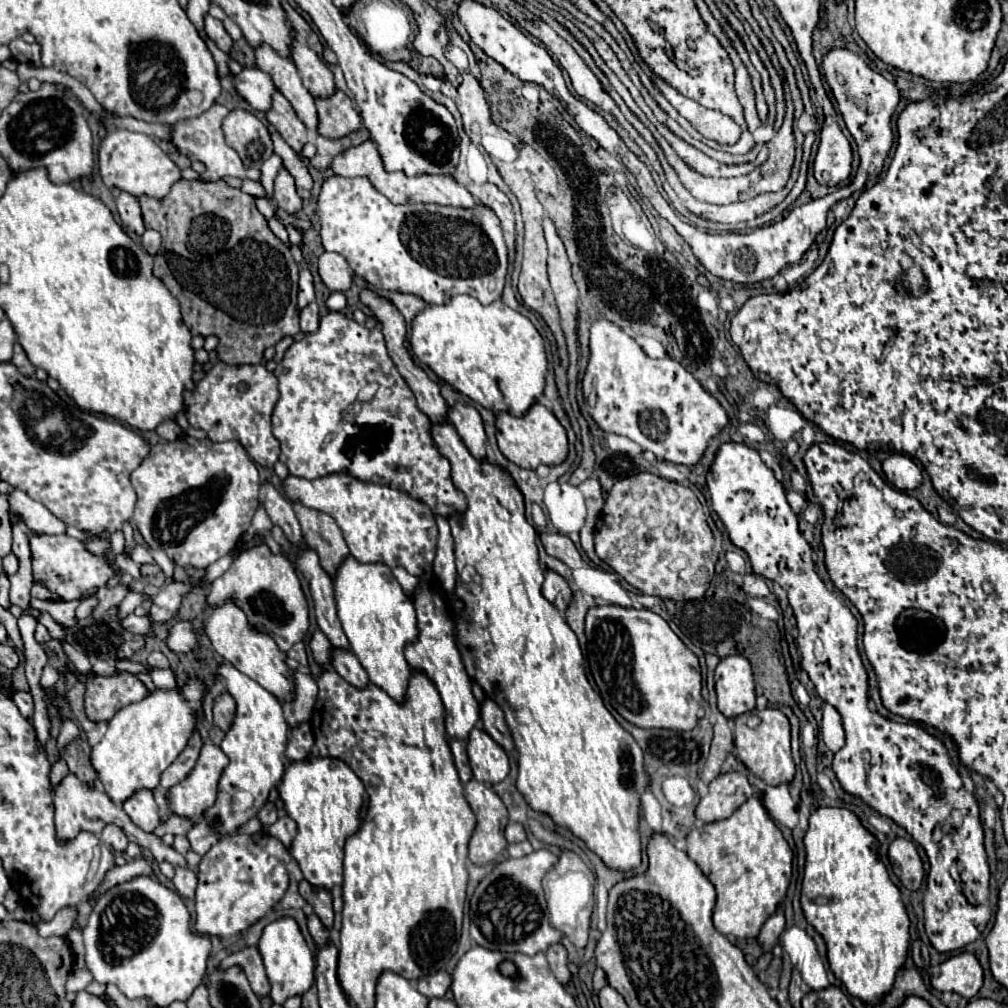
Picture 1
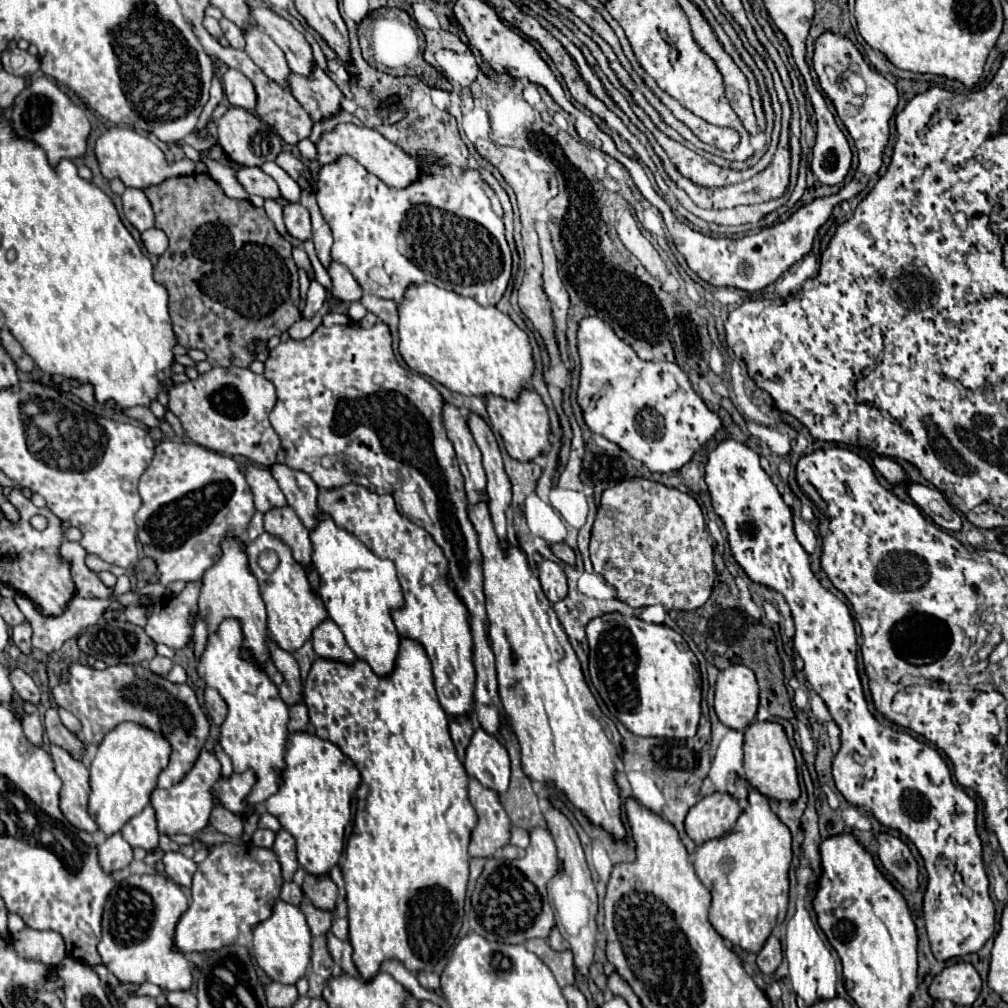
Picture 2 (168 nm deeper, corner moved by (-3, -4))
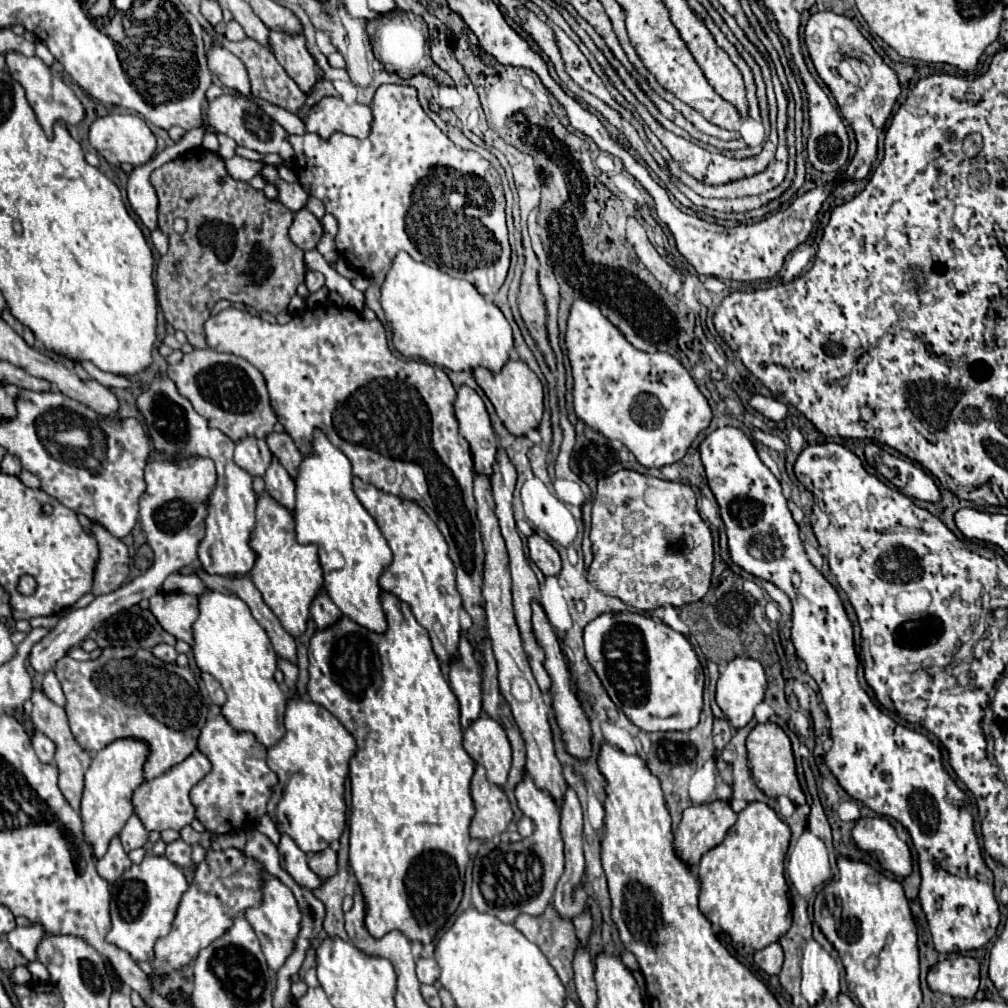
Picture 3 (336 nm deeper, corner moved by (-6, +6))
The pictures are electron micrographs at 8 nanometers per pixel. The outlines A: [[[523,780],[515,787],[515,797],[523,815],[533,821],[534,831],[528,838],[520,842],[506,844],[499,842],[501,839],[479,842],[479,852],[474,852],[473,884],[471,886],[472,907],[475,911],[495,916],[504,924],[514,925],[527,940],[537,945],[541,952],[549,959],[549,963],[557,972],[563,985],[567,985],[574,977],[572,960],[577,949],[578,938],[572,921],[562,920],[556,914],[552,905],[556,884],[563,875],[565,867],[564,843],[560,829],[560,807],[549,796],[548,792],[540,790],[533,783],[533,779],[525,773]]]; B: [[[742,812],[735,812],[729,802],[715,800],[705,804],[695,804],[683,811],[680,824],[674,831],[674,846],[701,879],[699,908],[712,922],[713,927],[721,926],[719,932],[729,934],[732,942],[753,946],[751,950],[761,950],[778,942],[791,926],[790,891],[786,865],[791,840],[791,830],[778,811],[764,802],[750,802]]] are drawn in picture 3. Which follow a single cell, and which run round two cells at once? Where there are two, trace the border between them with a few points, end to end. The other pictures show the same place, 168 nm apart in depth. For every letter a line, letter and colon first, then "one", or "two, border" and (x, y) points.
A: two, border (551, 903), (540, 915), (521, 914), (514, 921), (514, 924)
B: two, border (738, 814), (722, 839), (699, 859), (696, 868)

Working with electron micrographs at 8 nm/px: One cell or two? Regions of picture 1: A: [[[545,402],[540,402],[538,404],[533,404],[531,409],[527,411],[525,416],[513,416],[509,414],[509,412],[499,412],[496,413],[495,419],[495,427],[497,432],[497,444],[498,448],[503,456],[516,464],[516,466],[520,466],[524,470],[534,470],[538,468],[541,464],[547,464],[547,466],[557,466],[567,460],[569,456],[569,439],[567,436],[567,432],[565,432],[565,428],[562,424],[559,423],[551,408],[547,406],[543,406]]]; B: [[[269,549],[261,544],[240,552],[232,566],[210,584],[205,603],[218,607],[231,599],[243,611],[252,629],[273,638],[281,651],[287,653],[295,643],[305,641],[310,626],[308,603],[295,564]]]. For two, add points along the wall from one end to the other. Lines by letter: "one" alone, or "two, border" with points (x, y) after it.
A: one
B: one

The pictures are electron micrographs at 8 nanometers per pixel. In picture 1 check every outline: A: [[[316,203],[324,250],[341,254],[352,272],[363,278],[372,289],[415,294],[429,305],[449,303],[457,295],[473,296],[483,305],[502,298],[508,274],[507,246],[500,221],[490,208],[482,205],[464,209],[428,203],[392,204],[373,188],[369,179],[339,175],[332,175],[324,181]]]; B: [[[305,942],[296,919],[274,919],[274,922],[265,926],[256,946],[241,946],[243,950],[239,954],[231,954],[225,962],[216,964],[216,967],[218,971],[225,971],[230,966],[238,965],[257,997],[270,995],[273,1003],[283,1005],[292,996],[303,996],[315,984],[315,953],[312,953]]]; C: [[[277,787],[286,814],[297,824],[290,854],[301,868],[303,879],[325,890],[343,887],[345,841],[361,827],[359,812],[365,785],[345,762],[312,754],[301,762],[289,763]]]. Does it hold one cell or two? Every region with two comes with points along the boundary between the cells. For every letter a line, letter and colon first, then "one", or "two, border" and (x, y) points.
A: one
B: two, border (257, 945), (269, 985), (269, 994)
C: one

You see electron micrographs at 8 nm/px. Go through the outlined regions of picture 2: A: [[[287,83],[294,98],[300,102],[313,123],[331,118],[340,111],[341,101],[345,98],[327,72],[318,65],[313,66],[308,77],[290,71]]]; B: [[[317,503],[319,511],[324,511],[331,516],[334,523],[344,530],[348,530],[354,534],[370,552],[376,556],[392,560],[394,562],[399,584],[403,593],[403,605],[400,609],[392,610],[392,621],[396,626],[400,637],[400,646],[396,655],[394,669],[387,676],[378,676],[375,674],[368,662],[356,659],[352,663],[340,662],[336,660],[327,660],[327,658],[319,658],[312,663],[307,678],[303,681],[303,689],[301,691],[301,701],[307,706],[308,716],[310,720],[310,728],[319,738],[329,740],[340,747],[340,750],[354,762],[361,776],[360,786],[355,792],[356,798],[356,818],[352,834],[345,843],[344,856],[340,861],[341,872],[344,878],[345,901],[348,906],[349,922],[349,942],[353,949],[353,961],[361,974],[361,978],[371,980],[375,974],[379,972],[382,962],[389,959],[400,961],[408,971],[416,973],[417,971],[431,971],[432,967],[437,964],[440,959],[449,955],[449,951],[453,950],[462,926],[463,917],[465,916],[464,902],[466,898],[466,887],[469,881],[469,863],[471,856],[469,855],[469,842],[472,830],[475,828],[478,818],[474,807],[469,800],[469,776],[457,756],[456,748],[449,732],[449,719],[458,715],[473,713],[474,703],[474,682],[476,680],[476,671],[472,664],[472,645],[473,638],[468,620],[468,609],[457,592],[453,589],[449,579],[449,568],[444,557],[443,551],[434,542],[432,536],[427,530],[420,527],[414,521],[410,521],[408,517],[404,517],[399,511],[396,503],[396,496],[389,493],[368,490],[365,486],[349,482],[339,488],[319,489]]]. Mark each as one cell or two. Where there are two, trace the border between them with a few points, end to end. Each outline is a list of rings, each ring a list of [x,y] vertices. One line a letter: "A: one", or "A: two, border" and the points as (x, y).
A: one
B: two, border (401, 637), (411, 637), (423, 648), (431, 664), (437, 700), (450, 716)

